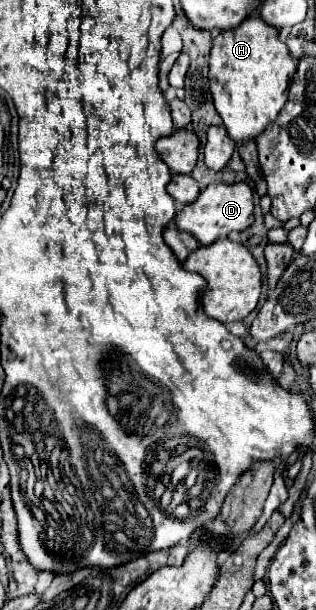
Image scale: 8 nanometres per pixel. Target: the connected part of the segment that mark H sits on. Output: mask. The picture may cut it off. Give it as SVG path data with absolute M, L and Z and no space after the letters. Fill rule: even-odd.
M248 17L246 23L240 23L240 27L220 31L214 37L208 63L208 81L214 107L228 131L222 125L208 129L204 161L208 169L220 171L230 161L236 143L256 139L264 127L278 117L278 111L288 99L288 83L296 71L296 61L292 59L288 47L278 39L278 31L274 27L260 17Z

